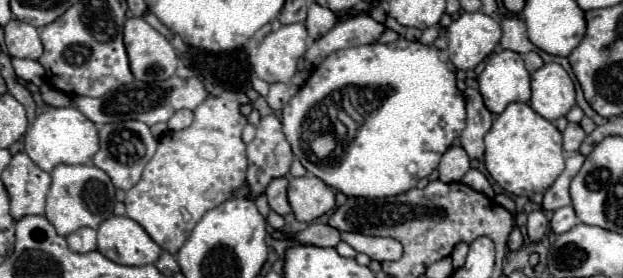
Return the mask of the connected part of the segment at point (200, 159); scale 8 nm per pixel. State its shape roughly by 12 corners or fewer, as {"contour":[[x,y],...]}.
{"contour":[[241,92],[167,132],[127,216],[177,254],[245,182]]}

